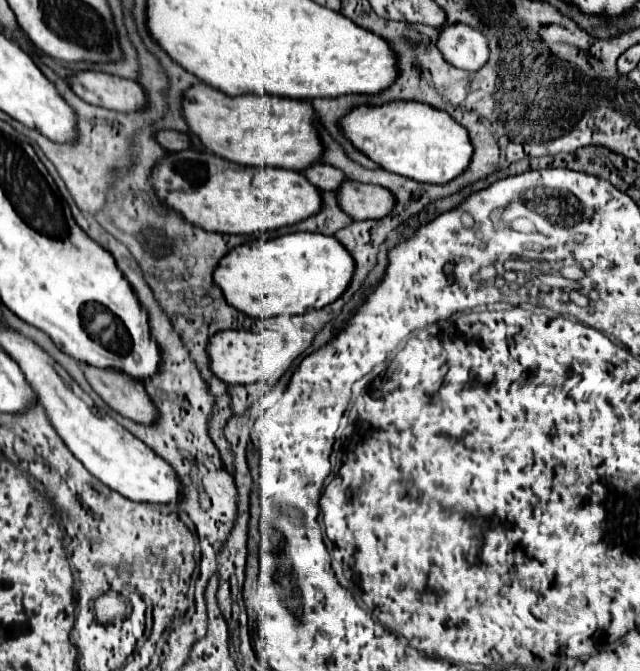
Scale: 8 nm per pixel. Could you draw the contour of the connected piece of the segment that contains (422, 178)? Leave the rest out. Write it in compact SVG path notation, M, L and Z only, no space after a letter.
M393 100L381 106L355 106L339 120L345 138L381 168L417 182L443 184L457 178L471 162L473 146L463 126L445 112L413 100Z

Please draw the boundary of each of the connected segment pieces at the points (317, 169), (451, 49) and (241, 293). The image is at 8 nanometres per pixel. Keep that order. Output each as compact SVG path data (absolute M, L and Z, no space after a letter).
M327 164L309 166L307 170L303 170L303 176L313 180L313 184L319 190L337 190L337 186L341 186L341 182L345 182L345 176L337 168L327 166Z
M447 24L441 28L437 48L443 58L465 72L477 72L489 60L487 38L467 24Z
M293 232L293 234L283 234L273 240L255 240L255 242L245 242L231 250L229 254L219 260L215 272L215 284L223 290L225 300L235 306L239 312L249 314L253 318L273 318L273 316L293 316L293 314L303 314L307 308L323 308L337 300L345 288L349 286L351 274L355 270L351 262L351 254L333 238L325 234L315 234L315 232Z

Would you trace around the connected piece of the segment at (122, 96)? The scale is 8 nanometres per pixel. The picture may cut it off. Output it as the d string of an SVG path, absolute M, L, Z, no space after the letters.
M97 70L73 72L65 80L67 86L81 100L95 106L103 106L119 112L131 112L143 108L145 104L145 92L135 80L125 80Z

